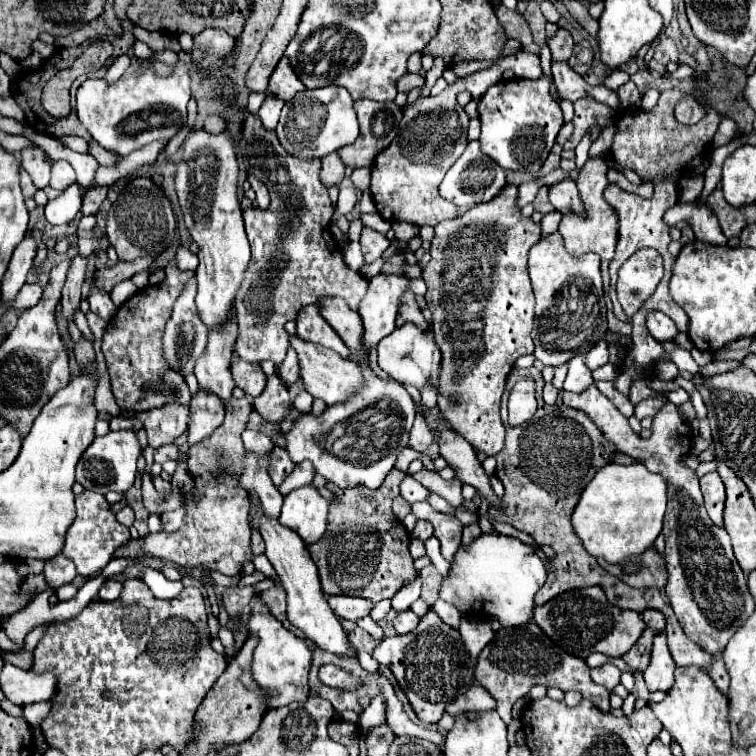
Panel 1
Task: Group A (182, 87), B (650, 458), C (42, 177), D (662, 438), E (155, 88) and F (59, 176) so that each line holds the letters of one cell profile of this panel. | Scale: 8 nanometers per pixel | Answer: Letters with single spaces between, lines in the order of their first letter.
A E
B D
C
F

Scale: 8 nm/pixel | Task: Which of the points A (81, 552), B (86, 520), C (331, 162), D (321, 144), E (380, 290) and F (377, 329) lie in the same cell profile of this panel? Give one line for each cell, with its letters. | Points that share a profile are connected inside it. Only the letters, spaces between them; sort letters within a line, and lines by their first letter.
A B
C
D
E F

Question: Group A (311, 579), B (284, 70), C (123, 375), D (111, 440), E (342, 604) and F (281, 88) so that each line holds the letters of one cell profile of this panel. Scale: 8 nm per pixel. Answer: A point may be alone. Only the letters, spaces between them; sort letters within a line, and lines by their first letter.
A
B F
C
D
E

